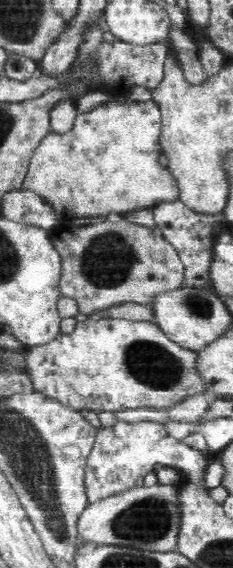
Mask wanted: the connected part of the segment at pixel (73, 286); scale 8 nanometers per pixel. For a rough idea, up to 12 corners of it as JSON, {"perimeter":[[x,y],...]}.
{"perimeter":[[159,229],[49,230],[61,294],[89,315],[184,286]]}

